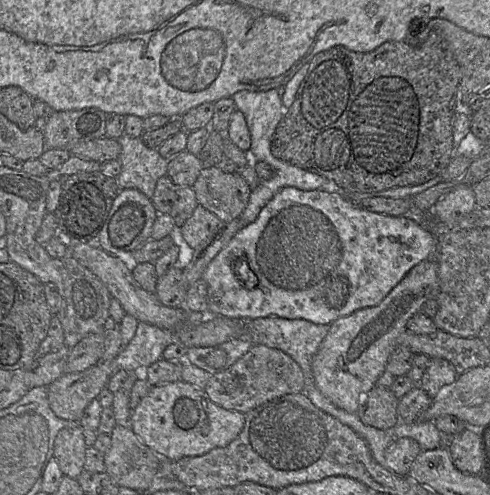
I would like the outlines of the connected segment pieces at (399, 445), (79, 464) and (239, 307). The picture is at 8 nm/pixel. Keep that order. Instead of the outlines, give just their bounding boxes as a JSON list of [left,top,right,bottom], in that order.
[[385,438,422,476],[53,423,85,479],[201,187,437,325]]

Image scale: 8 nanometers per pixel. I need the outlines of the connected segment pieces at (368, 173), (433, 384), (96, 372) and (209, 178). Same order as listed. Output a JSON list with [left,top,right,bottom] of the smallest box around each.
[[271,26,460,193],[418,358,458,399],[47,361,112,422],[192,166,252,223]]

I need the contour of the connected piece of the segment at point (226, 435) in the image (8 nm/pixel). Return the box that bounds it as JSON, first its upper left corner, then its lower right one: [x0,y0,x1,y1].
[130,380,244,461]

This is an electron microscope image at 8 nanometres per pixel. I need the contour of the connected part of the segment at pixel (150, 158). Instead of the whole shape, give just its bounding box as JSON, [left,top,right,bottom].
[116,134,168,199]

